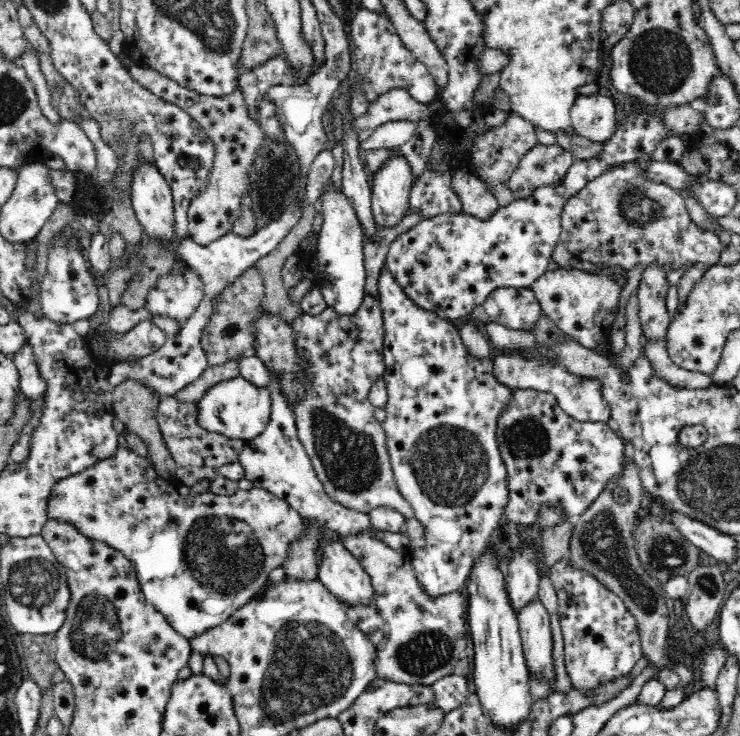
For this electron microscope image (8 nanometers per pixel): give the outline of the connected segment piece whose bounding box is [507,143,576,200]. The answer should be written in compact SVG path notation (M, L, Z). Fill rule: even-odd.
M536 143L522 158L507 183L515 200L531 197L536 188L557 183L575 161L573 152L556 144Z

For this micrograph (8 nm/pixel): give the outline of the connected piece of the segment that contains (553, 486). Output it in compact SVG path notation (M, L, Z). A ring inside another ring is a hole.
M533 388L511 392L509 403L500 411L495 435L499 453L506 464L508 500L503 516L516 524L538 523L546 508L555 508L561 516L580 516L600 494L603 486L622 470L623 444L611 425L598 421L581 421L568 415L553 393Z

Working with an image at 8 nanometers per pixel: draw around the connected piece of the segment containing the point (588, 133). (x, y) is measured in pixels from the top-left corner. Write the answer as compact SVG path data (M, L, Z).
M607 93L577 96L569 114L574 134L605 143L617 131L616 103Z

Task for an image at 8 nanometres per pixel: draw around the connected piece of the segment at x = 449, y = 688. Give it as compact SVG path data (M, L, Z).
M456 672L436 680L430 685L434 692L436 705L446 712L451 712L461 706L470 695L466 678Z

